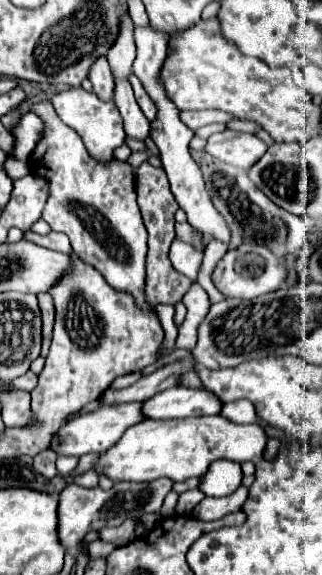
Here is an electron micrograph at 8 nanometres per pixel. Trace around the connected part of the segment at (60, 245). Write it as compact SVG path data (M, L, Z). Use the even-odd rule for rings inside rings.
M31 231L31 235L25 235L25 239L37 243L37 245L43 245L43 247L49 247L49 249L55 249L55 251L63 251L63 253L73 253L71 251L71 245L69 245L69 239L63 235L63 233L47 233L47 235L37 235Z

